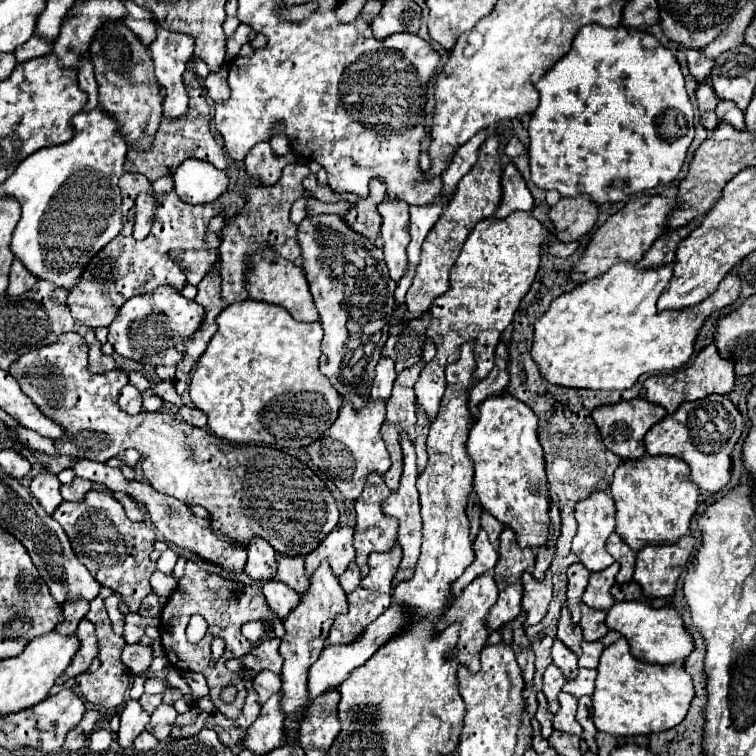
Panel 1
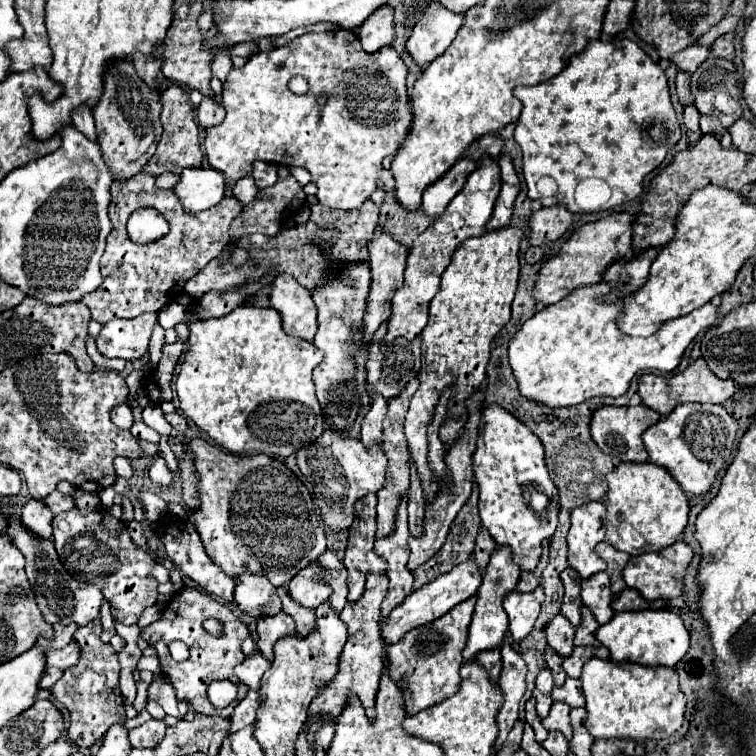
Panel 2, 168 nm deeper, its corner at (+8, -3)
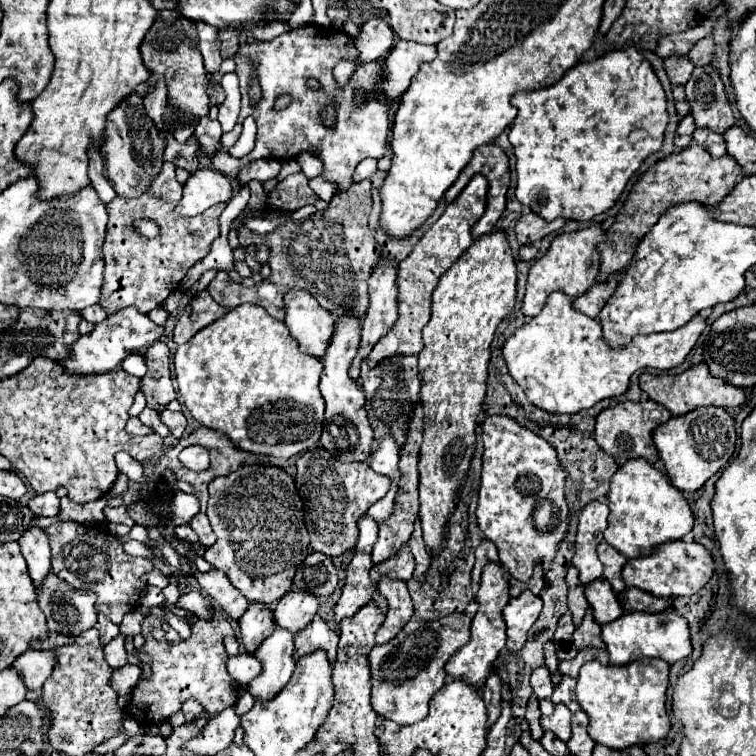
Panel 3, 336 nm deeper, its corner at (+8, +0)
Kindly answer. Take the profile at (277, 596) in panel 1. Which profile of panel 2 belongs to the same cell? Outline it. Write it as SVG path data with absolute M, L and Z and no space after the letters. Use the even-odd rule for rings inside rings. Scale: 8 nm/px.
M280 612L278 616L272 618L262 618L258 620L258 640L256 646L262 652L262 656L266 656L266 660L272 662L274 658L274 644L280 640L280 636L294 636L296 634L296 626L294 620L290 620L288 614Z

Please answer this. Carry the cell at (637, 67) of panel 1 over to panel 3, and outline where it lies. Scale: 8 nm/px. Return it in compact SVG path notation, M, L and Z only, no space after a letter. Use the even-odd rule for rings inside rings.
M636 47L610 51L594 61L582 61L550 87L518 91L512 97L512 105L518 107L508 135L516 155L516 199L548 221L556 217L584 221L610 209L642 161L660 151L668 127L666 93L652 65ZM632 131L638 131L642 137L636 145L630 139Z

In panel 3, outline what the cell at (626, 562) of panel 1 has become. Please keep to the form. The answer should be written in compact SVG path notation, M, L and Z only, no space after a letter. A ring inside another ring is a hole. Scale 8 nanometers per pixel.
M602 541L602 543L598 545L598 557L600 557L602 565L604 565L604 577L606 577L608 583L612 585L614 593L624 591L626 585L624 585L624 581L622 581L620 571L622 571L622 565L624 565L628 559L626 559L620 551L616 551L612 545L608 545L606 541Z

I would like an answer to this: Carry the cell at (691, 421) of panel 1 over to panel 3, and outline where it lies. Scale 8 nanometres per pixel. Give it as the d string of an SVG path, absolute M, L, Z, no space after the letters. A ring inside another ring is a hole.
M698 407L686 415L670 417L652 431L652 439L672 485L680 491L700 489L714 473L728 465L736 449L734 419L722 407Z

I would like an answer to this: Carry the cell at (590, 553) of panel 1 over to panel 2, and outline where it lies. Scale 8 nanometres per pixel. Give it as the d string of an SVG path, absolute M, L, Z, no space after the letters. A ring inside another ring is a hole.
M588 502L570 514L568 564L582 578L590 578L592 574L606 570L606 562L594 550L594 546L604 540L604 516L606 506L602 502Z

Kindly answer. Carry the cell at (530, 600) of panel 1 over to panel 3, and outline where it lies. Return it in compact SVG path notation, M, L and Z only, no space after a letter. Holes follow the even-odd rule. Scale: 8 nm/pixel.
M524 591L520 597L512 597L504 607L504 621L508 625L508 643L506 649L518 653L526 641L526 635L542 609L542 599L530 591Z

